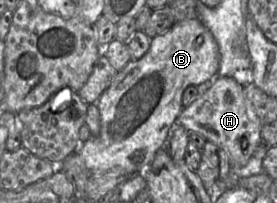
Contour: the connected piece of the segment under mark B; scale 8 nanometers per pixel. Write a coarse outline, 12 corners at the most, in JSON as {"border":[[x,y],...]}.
{"border":[[199,19],[175,23],[118,71],[80,144],[91,174],[143,174],[218,75]]}

